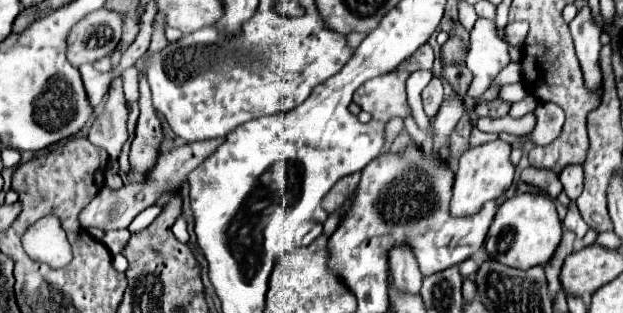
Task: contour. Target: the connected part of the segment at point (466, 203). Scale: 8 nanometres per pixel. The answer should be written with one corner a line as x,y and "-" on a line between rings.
493,140
481,146
469,148
467,152
461,154
459,166
455,172
455,182
453,182
453,196
449,202
449,212
455,218
477,214
485,202
497,200
511,186
515,168
509,162
509,152
511,152
509,144
505,144
503,140

